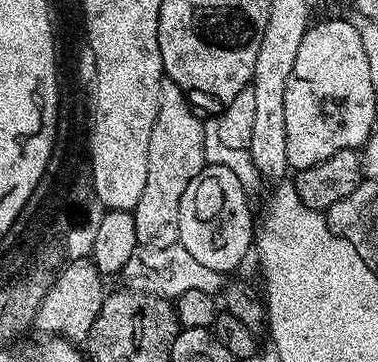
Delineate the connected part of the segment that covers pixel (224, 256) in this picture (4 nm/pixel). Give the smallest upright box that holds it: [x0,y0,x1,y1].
[180,164,256,271]

